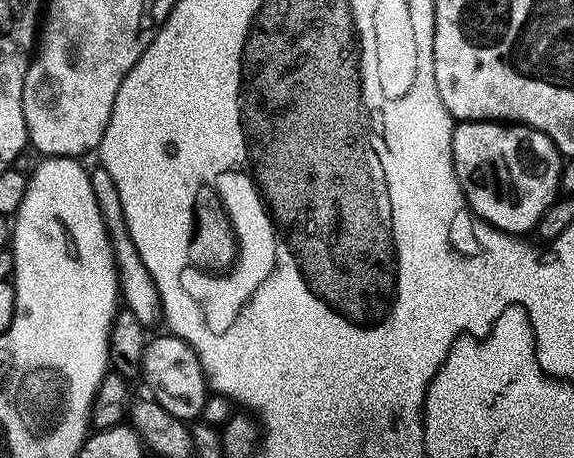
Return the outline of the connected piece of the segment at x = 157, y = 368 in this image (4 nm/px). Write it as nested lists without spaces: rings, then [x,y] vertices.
[[[162,334],[156,339],[155,336],[148,338],[141,360],[143,379],[151,390],[148,391],[150,398],[173,417],[184,421],[198,420],[207,403],[207,395],[209,396],[207,374],[203,372],[197,353],[188,343],[173,334]]]

